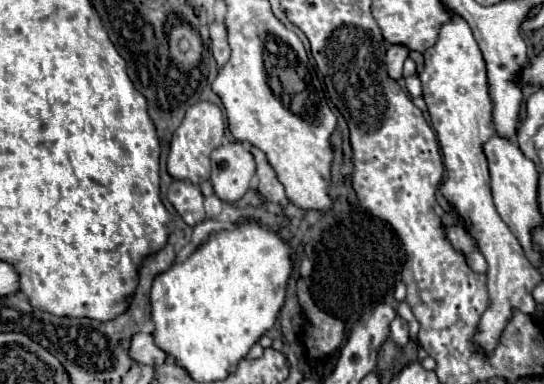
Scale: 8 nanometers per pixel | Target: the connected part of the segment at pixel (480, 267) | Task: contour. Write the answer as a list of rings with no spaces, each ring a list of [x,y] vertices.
[[[480,251],[468,253],[468,255],[466,255],[466,261],[468,261],[468,265],[470,265],[476,273],[486,273],[486,259],[482,257]]]

